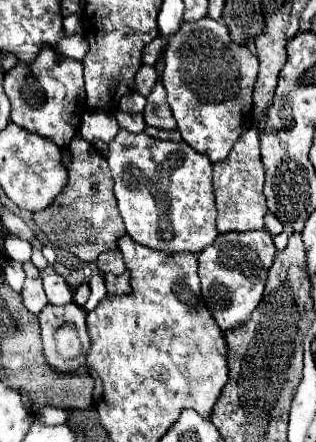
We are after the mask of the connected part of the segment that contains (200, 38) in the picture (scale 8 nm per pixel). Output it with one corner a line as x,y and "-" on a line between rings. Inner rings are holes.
203,17
193,23
181,23
179,31
169,37
163,59
165,71
161,75
161,83
167,91
167,103
173,111
183,141
189,143
197,153
207,155
211,163
223,161
229,155
233,143
245,133
245,127
249,127
251,121
253,85
259,71
257,57
249,51
249,47
237,47
231,41
225,23

